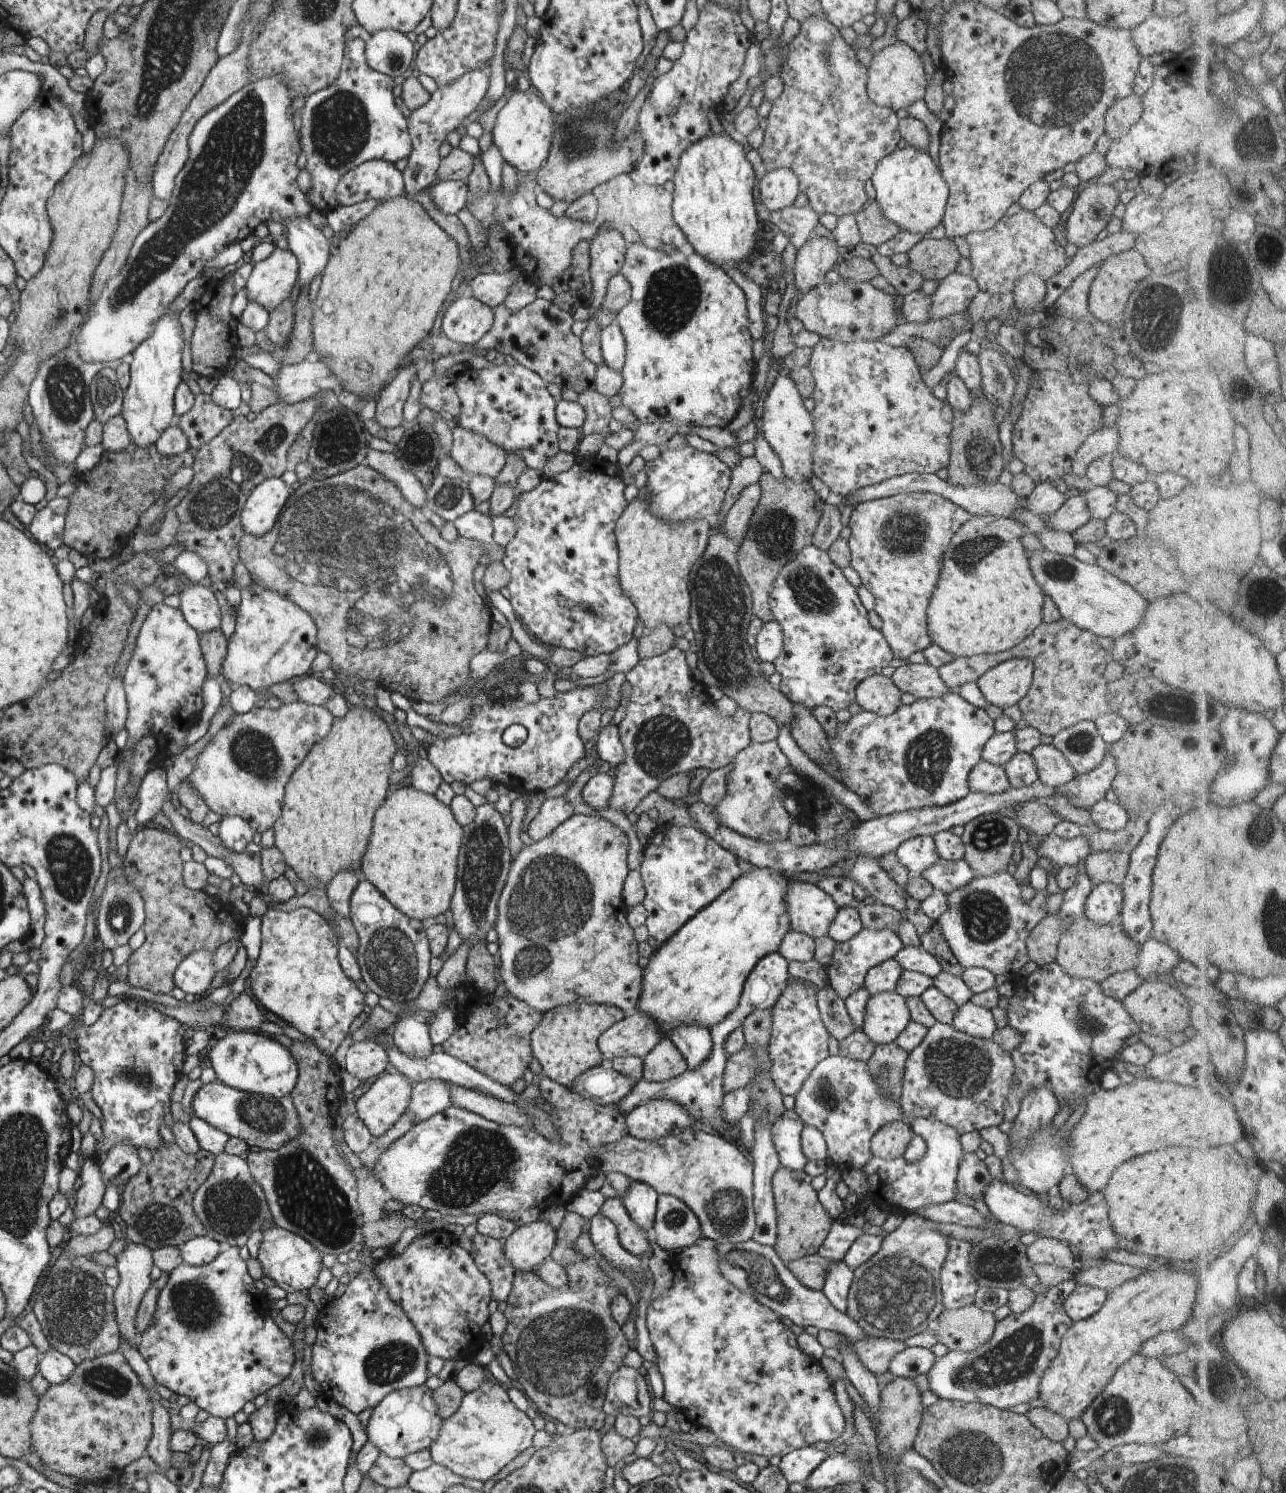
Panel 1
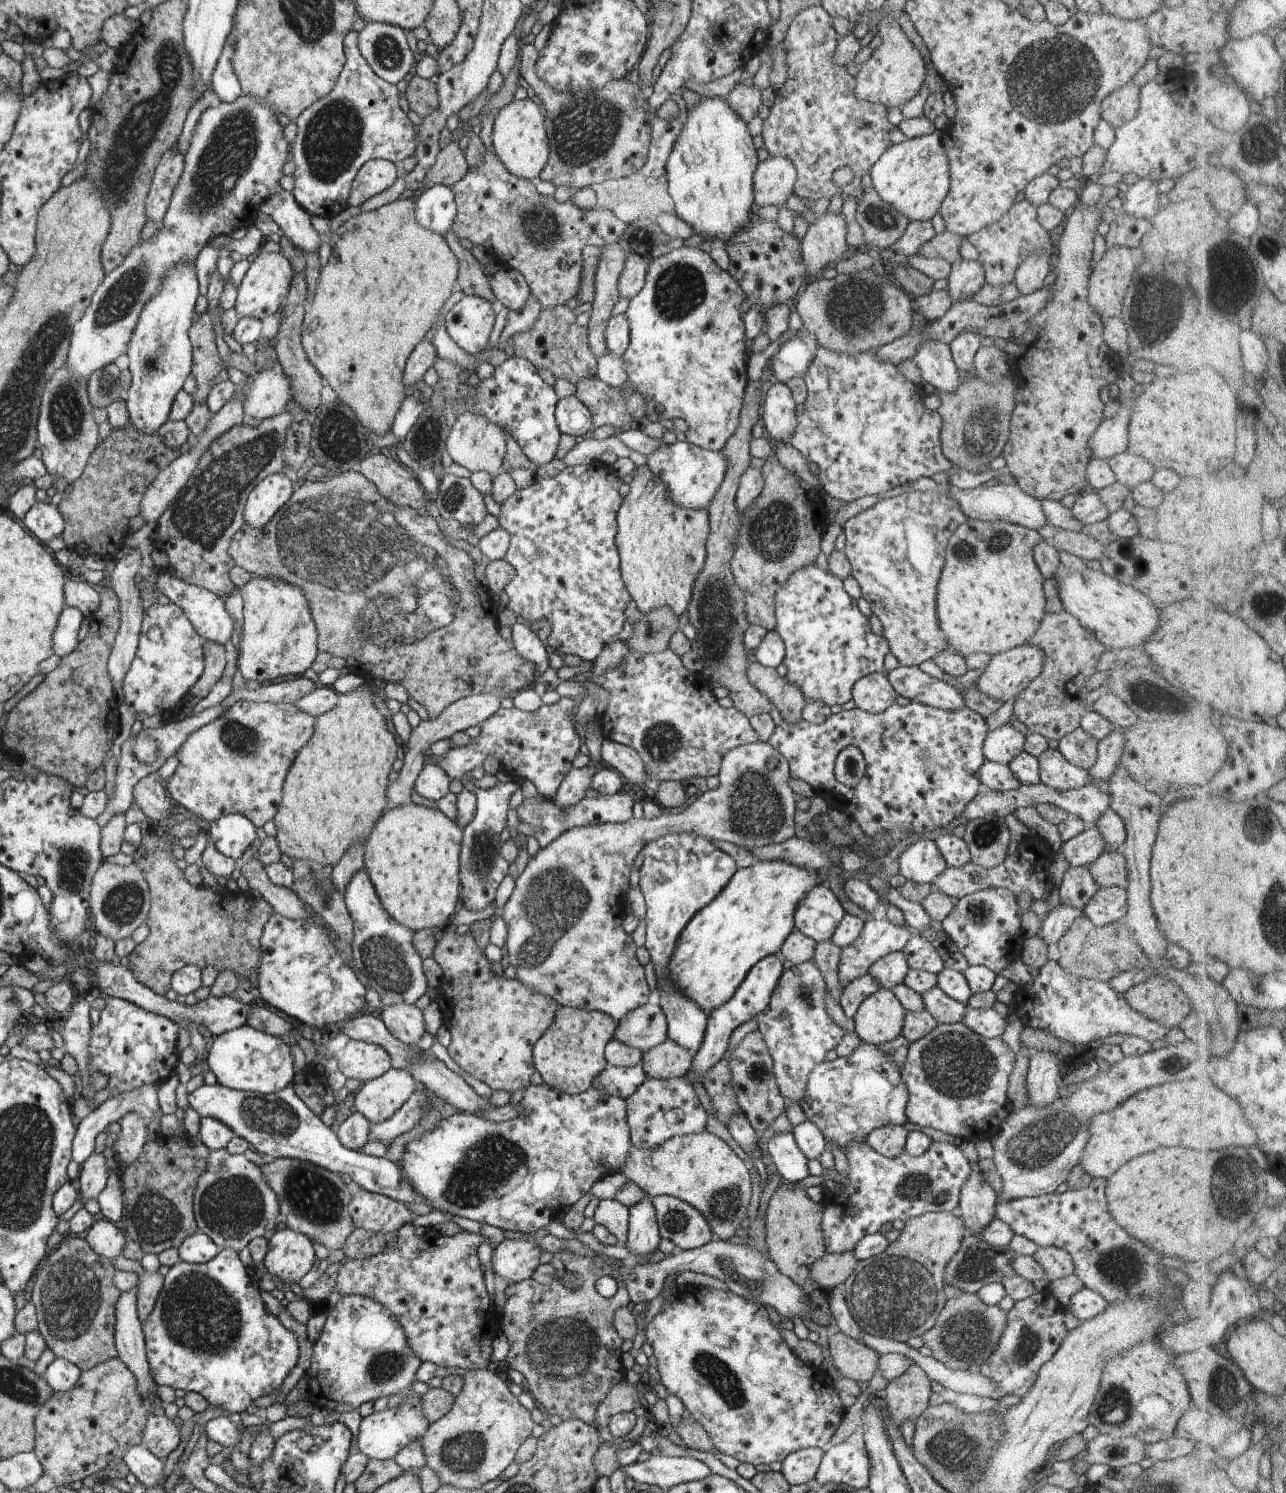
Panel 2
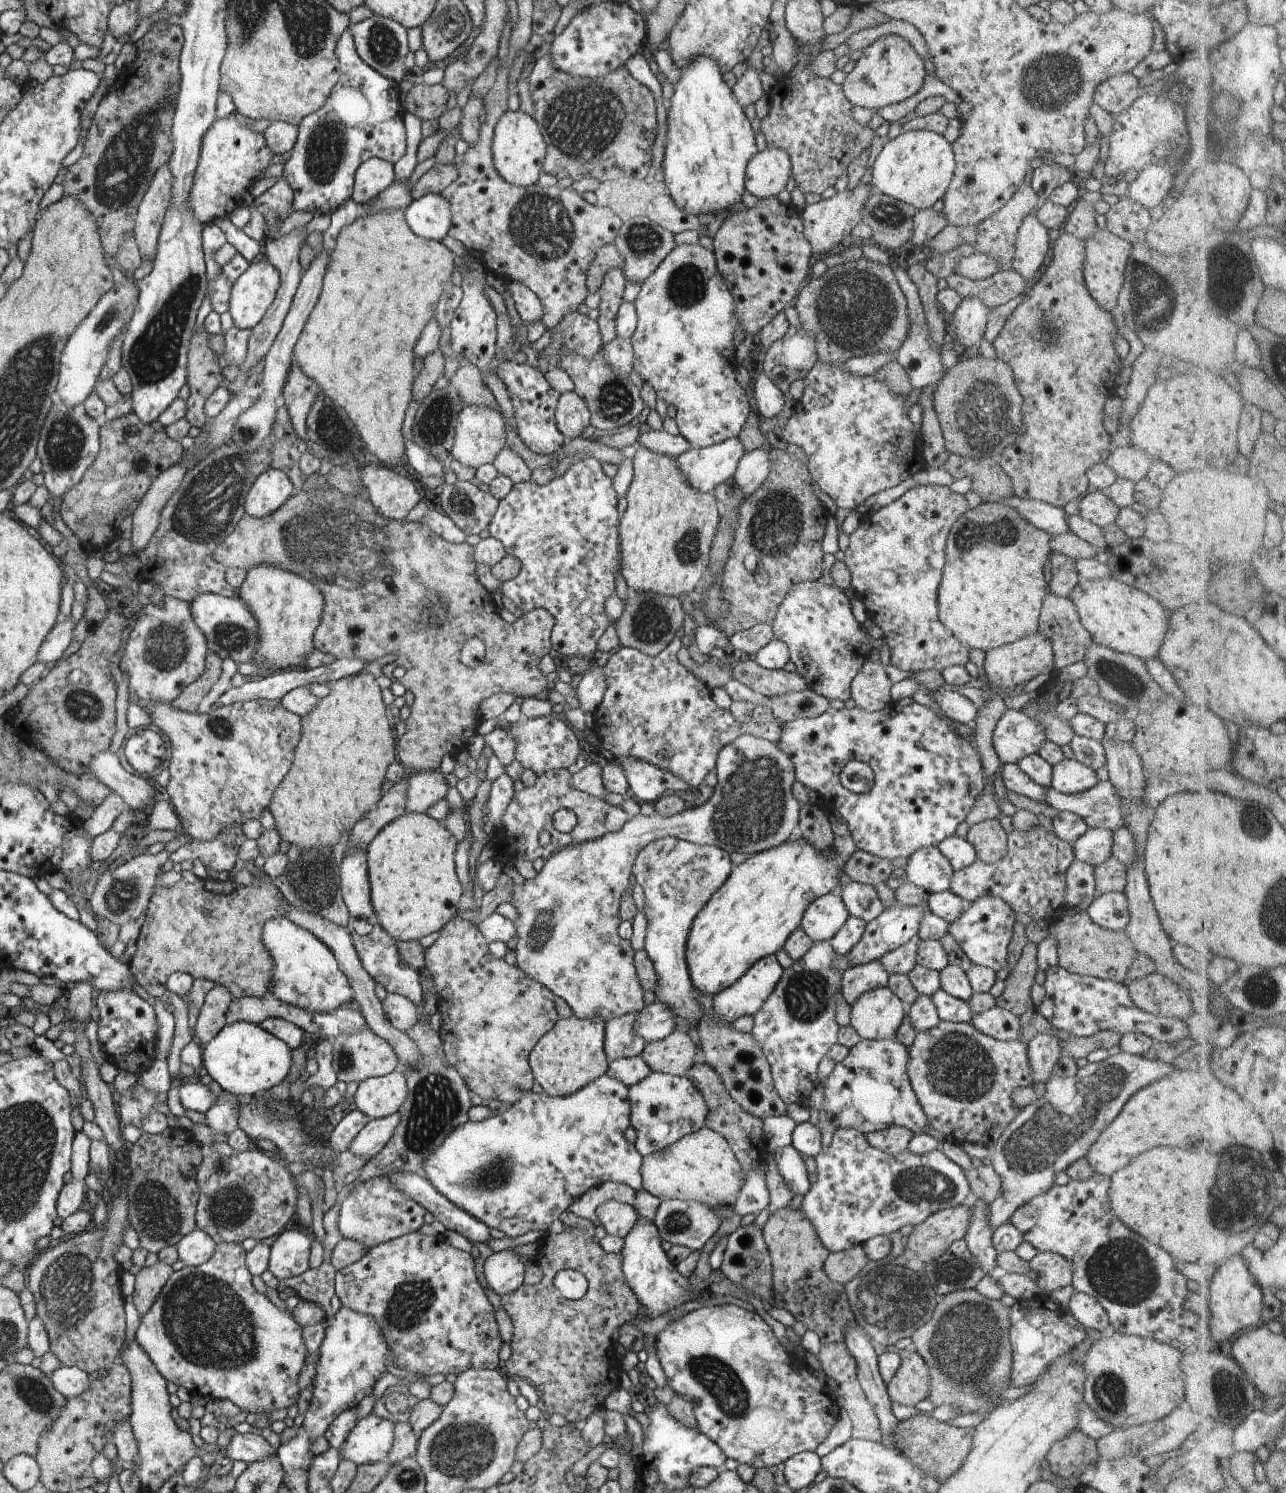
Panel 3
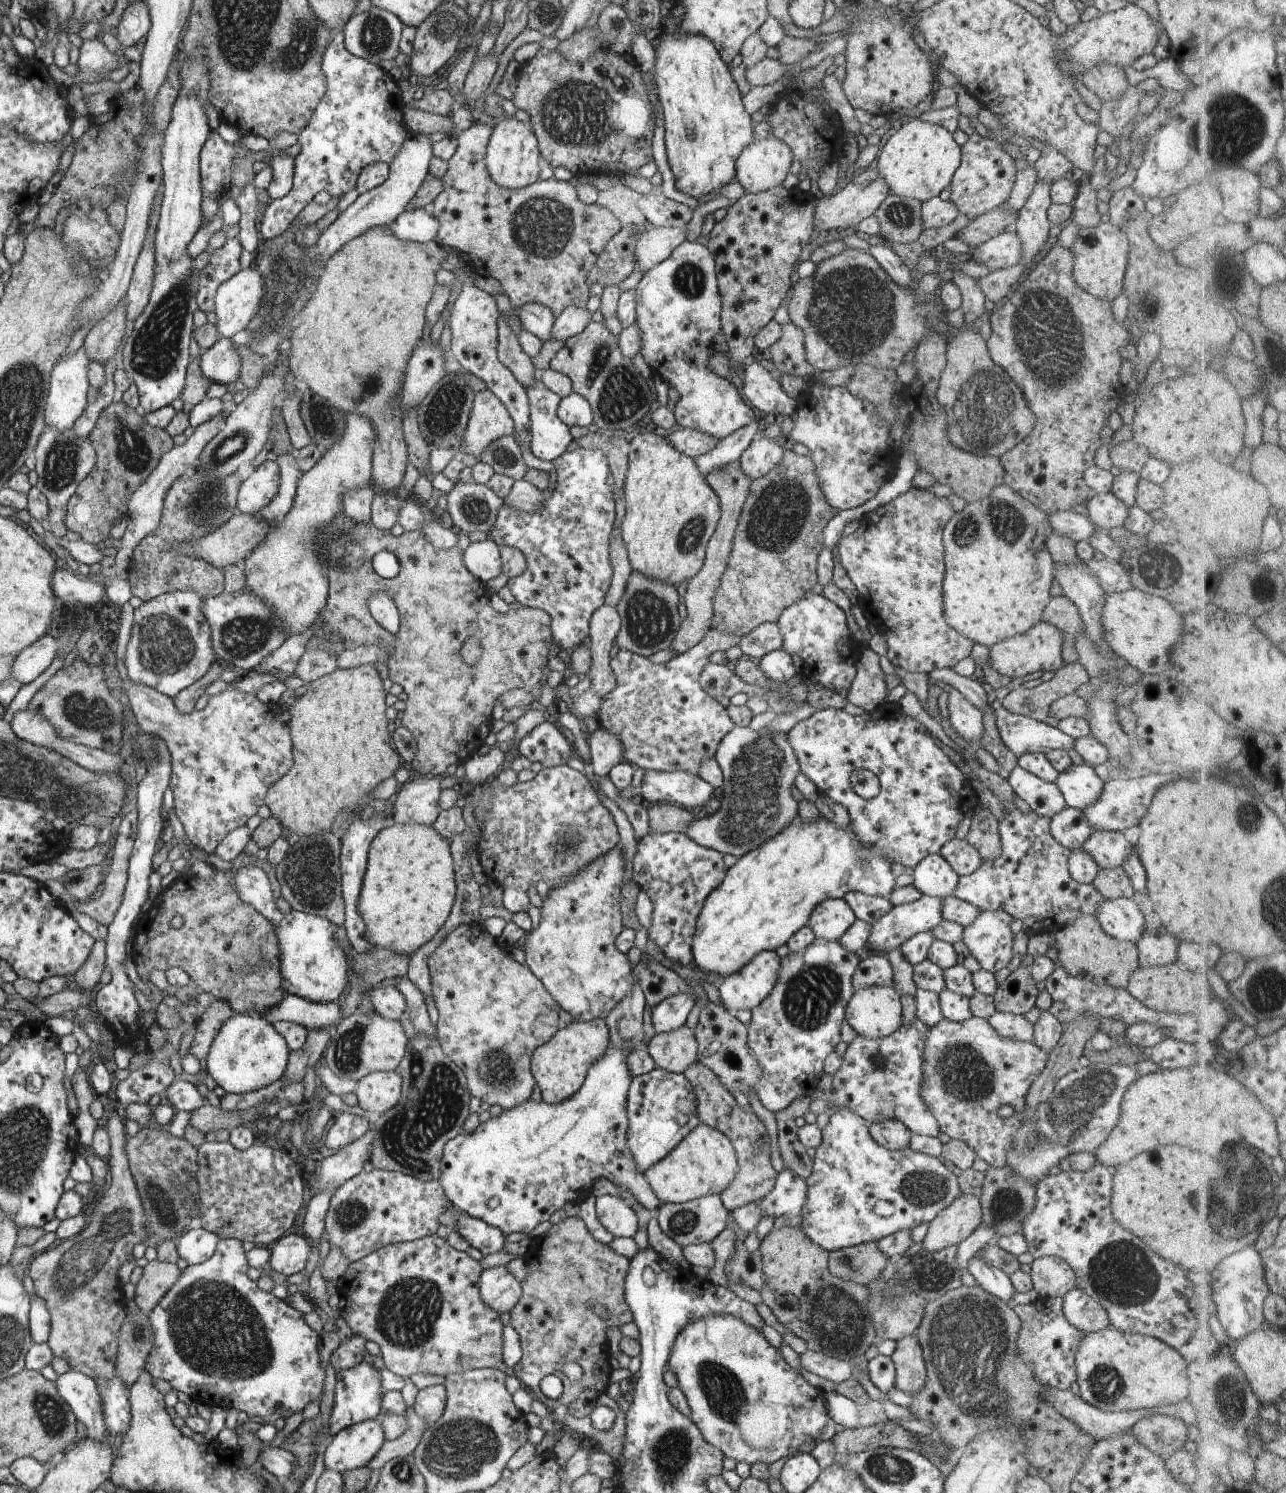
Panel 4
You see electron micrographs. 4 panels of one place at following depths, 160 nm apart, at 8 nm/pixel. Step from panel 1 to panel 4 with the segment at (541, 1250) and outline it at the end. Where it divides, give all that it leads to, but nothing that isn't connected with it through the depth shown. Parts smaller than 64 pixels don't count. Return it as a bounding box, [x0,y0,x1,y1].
[479,1265,523,1314]

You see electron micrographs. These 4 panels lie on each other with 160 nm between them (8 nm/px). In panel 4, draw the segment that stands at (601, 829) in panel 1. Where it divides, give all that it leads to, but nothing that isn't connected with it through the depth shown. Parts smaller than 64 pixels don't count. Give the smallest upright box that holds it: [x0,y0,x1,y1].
[519,726,801,1022]

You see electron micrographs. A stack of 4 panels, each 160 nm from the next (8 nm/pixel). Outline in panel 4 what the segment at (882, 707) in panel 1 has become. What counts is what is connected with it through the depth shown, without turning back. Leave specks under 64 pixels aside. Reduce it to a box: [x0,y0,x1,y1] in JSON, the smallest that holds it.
[847,647,889,713]

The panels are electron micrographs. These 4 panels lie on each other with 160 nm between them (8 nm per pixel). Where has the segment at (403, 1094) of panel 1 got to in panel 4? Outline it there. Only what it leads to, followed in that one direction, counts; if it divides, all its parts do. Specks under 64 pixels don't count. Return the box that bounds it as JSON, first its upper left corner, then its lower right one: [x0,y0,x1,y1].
[355,1070,401,1114]

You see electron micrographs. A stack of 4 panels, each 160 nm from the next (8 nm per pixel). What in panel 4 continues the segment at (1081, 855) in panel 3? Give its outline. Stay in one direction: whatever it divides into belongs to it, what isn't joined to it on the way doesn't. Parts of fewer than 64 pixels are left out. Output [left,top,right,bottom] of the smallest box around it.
[1080,831,1133,869]

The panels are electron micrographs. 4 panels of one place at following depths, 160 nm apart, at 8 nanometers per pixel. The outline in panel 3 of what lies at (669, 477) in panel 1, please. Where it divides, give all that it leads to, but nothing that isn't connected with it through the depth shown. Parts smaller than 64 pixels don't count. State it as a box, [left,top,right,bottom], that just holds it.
[675,436,744,493]

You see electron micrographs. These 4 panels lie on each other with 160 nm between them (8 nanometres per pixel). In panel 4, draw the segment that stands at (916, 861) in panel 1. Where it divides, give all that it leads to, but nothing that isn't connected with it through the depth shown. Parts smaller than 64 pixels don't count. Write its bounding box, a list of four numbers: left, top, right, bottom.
[912,853,959,899]

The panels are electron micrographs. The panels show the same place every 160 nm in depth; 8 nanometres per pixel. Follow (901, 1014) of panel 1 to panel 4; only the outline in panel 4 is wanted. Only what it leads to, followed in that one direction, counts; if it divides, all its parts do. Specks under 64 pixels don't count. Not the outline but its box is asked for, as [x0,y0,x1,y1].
[845,985,903,1039]

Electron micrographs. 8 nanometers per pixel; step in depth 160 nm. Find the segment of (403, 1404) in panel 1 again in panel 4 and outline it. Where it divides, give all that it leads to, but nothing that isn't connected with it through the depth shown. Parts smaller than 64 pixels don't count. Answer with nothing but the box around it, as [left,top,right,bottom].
[324,1418,385,1473]

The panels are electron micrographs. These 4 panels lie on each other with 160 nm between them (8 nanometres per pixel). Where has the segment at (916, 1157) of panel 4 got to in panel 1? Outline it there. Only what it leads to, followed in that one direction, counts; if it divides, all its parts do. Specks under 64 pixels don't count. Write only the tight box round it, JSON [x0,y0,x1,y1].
[819,1116,964,1261]

